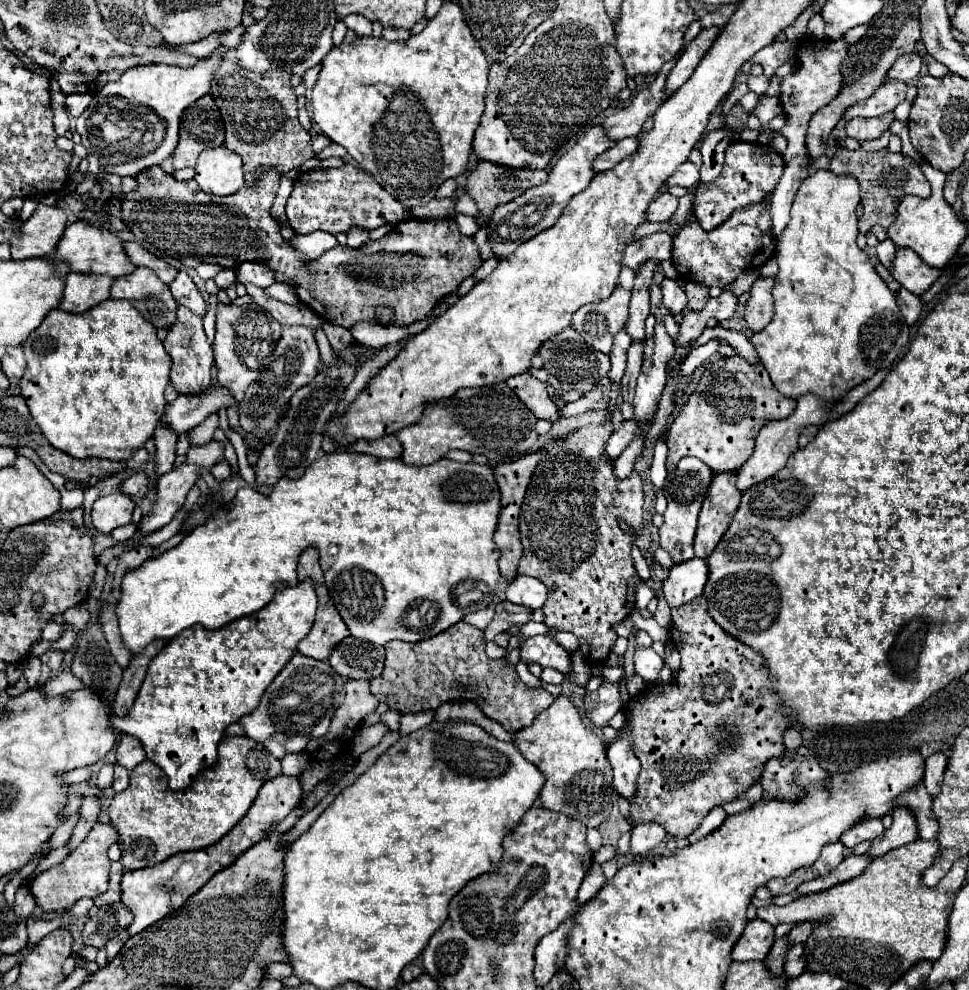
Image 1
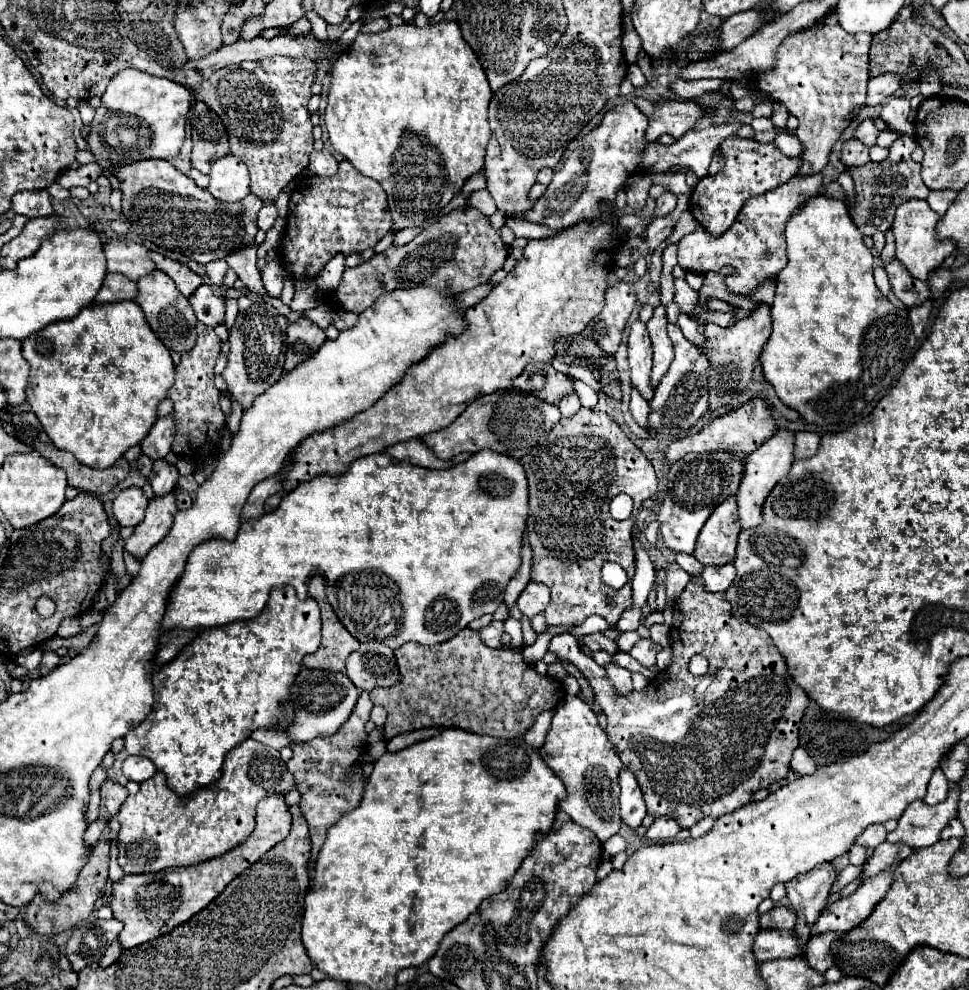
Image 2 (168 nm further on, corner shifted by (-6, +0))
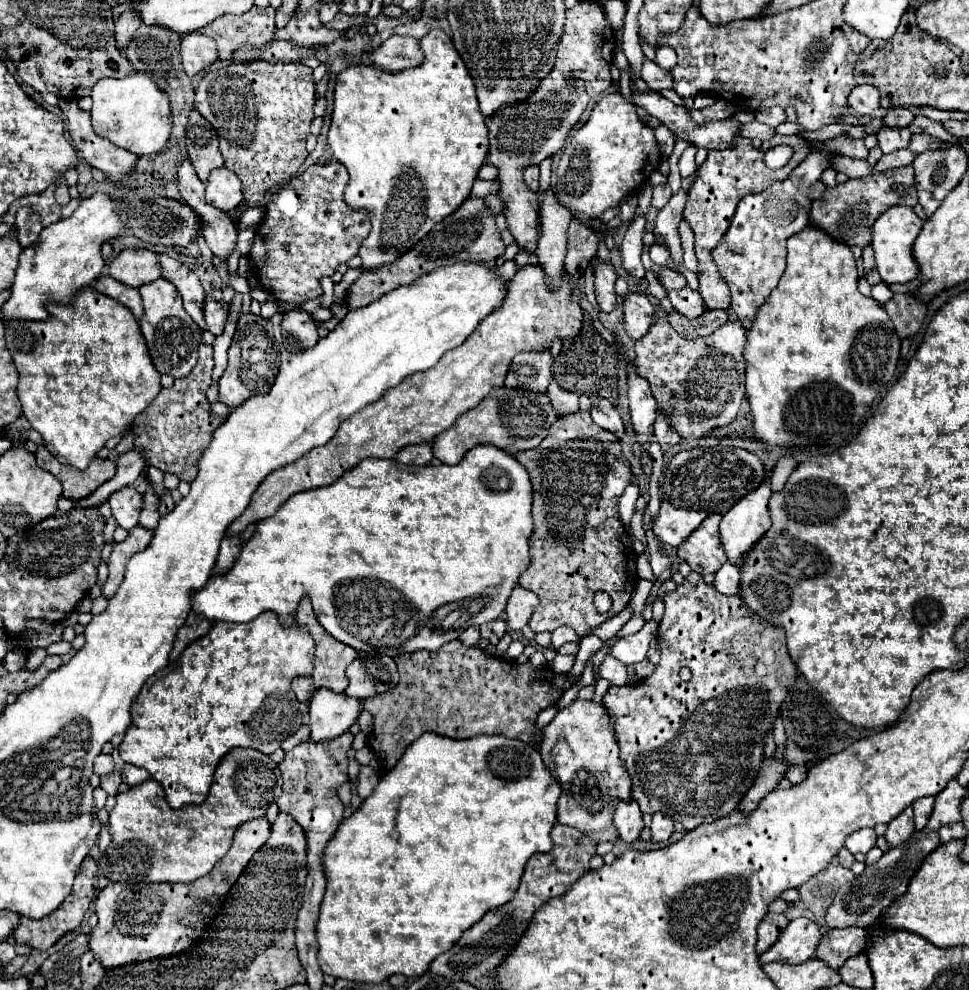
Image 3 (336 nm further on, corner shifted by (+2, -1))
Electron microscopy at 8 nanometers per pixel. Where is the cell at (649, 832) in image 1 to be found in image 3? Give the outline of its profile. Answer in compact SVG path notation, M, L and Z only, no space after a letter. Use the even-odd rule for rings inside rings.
M655 812L653 822L651 822L651 840L665 842L665 840L669 840L671 834L673 834L673 820L663 816L661 812Z

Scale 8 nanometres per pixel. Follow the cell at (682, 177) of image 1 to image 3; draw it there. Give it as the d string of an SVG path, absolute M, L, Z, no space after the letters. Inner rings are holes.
M637 216L625 234L625 240L621 244L623 252L623 268L637 278L645 276L645 268L641 264L641 254L643 254L643 230L645 230L645 216Z

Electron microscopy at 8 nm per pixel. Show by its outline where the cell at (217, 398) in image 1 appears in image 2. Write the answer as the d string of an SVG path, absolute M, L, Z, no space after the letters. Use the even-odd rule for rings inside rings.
M169 415L165 419L155 421L147 437L141 441L141 453L147 455L151 461L165 459L171 443L173 443L173 431L171 431L171 415Z

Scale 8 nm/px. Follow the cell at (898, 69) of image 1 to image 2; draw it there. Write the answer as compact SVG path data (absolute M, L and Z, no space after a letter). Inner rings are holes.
M881 75L881 77L869 79L865 105L869 107L883 105L887 103L887 99L891 99L897 93L897 89L899 89L899 81L895 79L895 75Z

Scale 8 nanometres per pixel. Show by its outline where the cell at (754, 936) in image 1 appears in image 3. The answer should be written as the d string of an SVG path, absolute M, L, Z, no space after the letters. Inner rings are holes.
M797 918L791 920L789 926L781 932L779 940L773 944L773 948L765 950L759 956L761 964L767 962L787 962L787 964L799 964L809 958L813 958L815 948L819 944L821 930L819 926L809 918Z

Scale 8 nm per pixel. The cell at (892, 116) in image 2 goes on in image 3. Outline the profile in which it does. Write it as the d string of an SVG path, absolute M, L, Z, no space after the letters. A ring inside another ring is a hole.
M881 126L879 132L877 132L877 140L879 140L879 146L881 146L883 154L889 154L893 150L907 148L907 144L911 140L911 132L909 132L909 128Z

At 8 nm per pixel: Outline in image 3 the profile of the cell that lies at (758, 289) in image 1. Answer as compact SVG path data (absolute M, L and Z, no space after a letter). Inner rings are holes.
M667 320L655 322L651 330L635 344L635 366L641 376L649 380L649 386L659 402L659 408L663 412L671 412L671 424L683 438L691 436L705 436L713 428L729 424L741 406L741 400L745 398L743 388L743 372L745 372L745 360L743 360L743 348L747 344L747 330L741 324L727 322L725 326L717 328L713 334L705 338L685 340L681 338Z

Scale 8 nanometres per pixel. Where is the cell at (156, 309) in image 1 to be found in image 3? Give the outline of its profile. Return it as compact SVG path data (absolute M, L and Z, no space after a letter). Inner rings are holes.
M161 278L153 280L151 284L143 284L139 288L141 298L143 298L143 318L139 320L141 332L147 340L149 354L153 358L153 364L161 374L171 374L173 378L183 378L191 372L191 368L197 362L197 348L201 344L201 328L191 320L191 316L185 312L181 298L175 290L175 286Z

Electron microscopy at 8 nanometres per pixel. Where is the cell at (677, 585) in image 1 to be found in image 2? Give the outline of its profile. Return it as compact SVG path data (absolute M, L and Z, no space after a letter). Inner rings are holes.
M723 565L723 567L705 567L701 575L707 591L713 593L725 593L733 579L735 579L735 567L733 565Z

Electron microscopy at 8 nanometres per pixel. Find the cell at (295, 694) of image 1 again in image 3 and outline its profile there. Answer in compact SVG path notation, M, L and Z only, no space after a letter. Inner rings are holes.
M329 688L315 690L311 702L307 702L307 726L311 740L331 740L345 734L361 712L361 700L345 694L331 692Z

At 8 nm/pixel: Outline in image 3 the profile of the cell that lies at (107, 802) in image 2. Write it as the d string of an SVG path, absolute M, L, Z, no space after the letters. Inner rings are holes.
M107 774L107 776L101 776L101 788L103 788L109 796L117 796L119 784L121 784L121 776L119 776L119 774Z

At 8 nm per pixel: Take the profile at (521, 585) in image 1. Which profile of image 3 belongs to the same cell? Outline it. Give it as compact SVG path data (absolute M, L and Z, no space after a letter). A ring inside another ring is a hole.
M515 586L507 600L507 608L505 608L509 628L521 630L529 622L535 606L539 606L539 598L531 590L523 586Z

